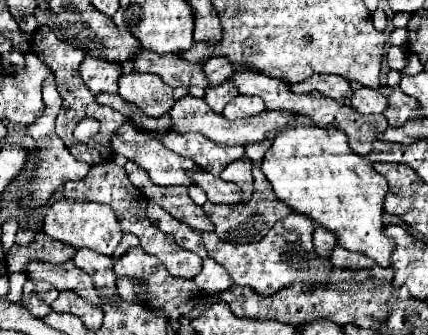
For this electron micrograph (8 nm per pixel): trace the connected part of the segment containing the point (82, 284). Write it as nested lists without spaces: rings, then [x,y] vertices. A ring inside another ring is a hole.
[[[33,261],[27,265],[25,273],[29,279],[39,279],[51,283],[57,291],[73,291],[87,303],[95,307],[103,307],[103,297],[99,291],[93,287],[91,277],[85,271],[79,271],[71,261],[61,263],[61,265],[49,265],[49,263],[39,263]]]

